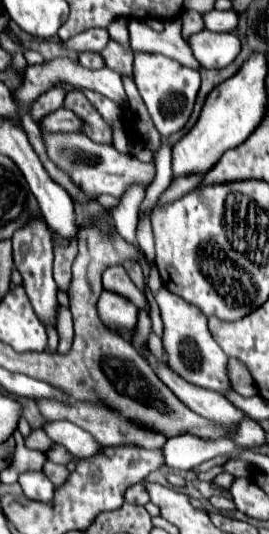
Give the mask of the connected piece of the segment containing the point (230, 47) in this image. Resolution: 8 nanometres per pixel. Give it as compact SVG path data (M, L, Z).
M203 29L189 39L193 55L205 69L227 67L241 49L241 41L235 33L213 33Z

